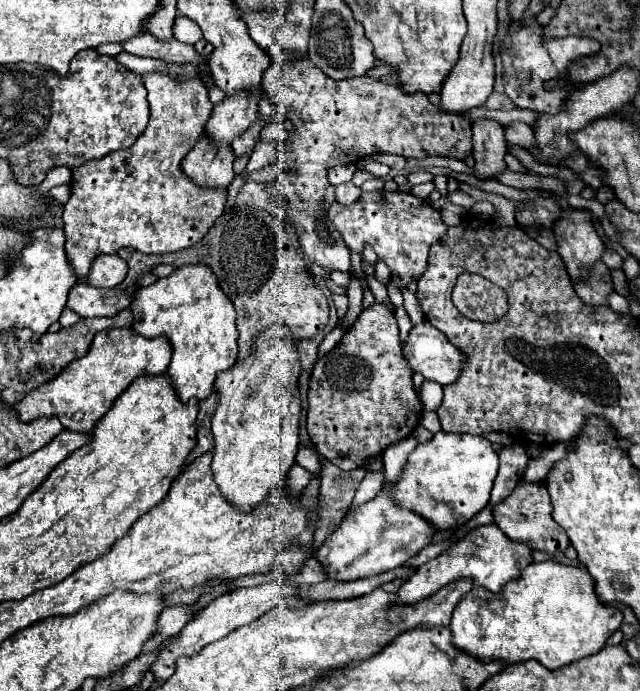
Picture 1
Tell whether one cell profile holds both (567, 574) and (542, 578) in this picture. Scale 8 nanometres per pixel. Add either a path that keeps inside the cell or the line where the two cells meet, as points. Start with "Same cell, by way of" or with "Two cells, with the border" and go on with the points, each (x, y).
Same cell, by way of (556, 572)

